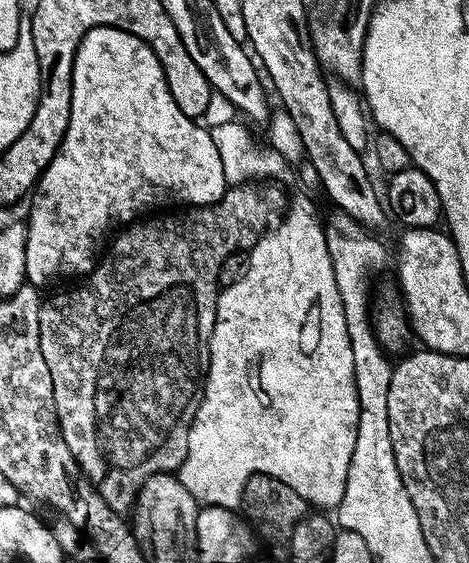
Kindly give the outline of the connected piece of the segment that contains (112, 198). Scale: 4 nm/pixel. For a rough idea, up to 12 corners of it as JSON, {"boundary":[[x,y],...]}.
{"boundary":[[89,29],[29,196],[26,283],[107,232],[221,199],[229,168],[161,62]]}

